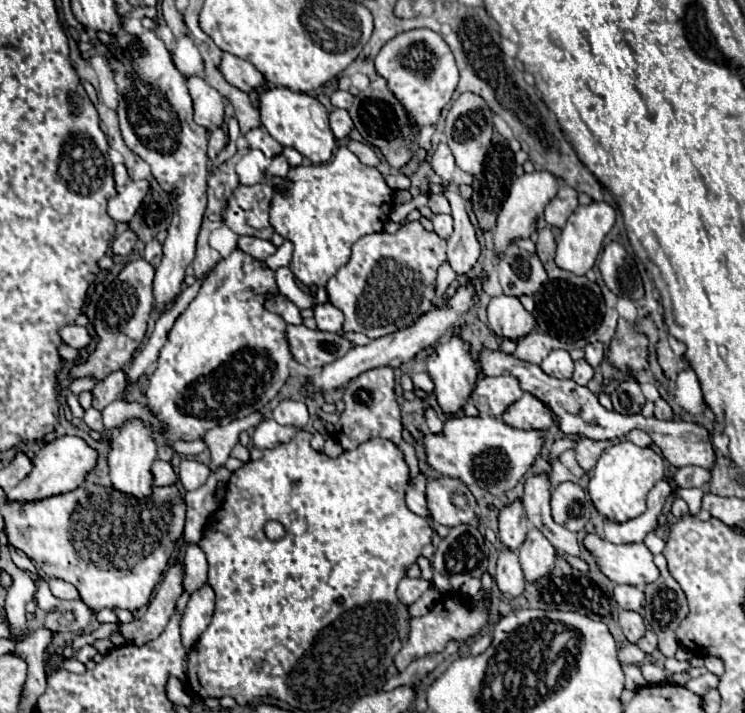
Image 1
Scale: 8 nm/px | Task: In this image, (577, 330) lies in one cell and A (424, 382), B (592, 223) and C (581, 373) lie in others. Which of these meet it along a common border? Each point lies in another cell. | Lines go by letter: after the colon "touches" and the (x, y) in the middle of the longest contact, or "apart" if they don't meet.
A: apart
B: touches (559, 266)
C: apart

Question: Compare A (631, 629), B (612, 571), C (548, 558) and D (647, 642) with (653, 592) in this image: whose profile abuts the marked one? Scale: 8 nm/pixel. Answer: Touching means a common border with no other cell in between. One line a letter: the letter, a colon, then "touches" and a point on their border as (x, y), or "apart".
A: touches (645, 622)
B: touches (659, 572)
C: apart
D: touches (656, 638)

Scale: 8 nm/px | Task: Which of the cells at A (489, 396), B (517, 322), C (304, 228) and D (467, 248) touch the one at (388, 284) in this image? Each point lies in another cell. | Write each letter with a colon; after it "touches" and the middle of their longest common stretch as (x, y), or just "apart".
A: apart
B: apart
C: touches (350, 254)
D: touches (445, 251)

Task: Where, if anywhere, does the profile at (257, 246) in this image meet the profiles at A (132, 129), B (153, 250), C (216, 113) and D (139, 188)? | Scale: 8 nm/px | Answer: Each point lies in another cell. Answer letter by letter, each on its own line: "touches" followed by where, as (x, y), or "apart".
A: apart
B: apart
C: apart
D: apart

